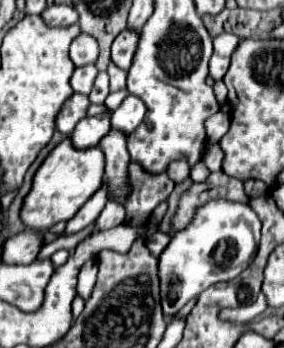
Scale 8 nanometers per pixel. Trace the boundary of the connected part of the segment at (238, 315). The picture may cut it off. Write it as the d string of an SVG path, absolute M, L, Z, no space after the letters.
M260 295L260 297L258 297L258 301L256 301L256 303L252 303L250 307L224 309L224 311L220 313L220 317L222 317L222 319L226 319L226 321L254 321L254 319L258 319L258 317L264 313L264 309L266 309L266 307L268 307L266 297L264 297L264 295Z

